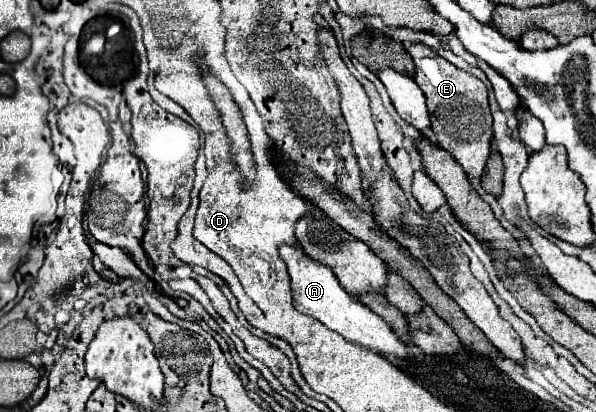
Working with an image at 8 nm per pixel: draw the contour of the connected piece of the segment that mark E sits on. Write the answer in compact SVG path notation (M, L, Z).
M410 44L406 52L412 56L416 64L414 80L426 96L432 132L436 134L438 146L454 156L454 160L464 168L468 178L480 178L488 162L490 142L494 136L486 86L476 76L458 70L424 44Z

